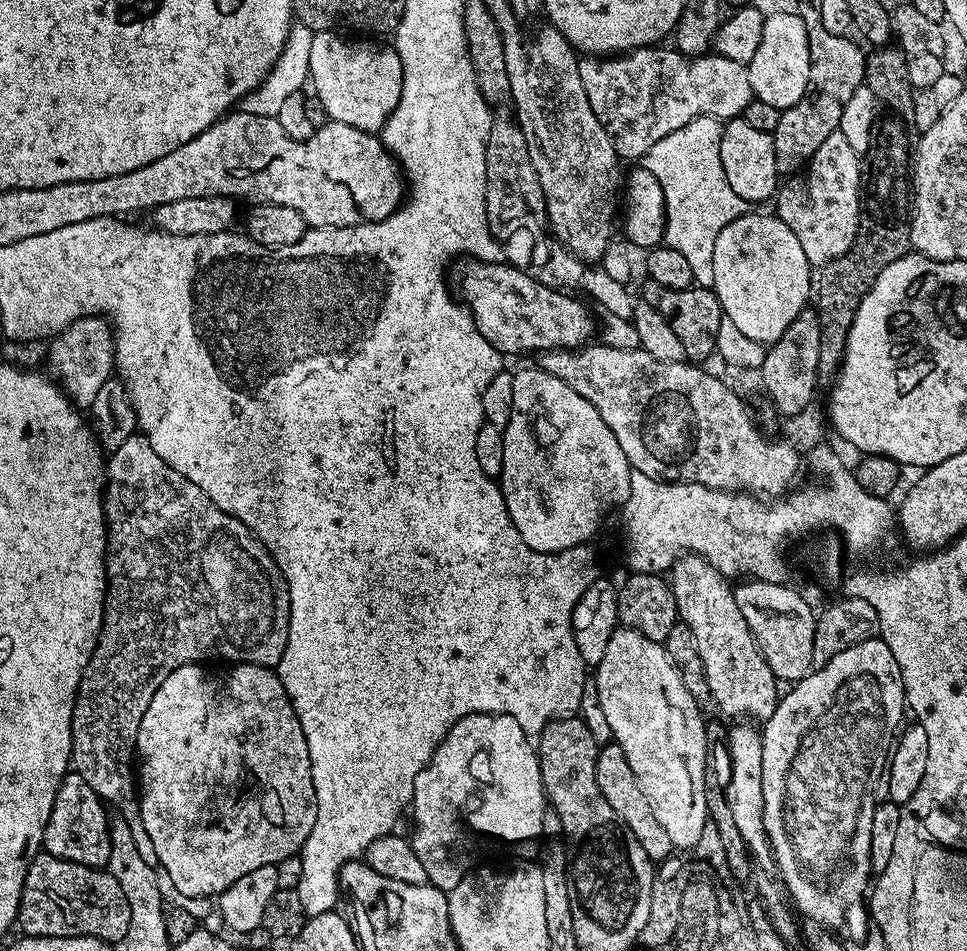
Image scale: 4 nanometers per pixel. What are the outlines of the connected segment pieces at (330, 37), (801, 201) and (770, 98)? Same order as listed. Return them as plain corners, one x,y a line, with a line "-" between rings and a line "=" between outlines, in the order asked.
339,31
318,32
313,35
310,42
310,88
317,98
322,102
322,106
326,106
326,114
329,120
337,120
346,126
354,126
354,130
362,130
373,134
379,133
380,129
390,118
390,114
394,110
394,106
398,106
400,95
402,94
402,58
398,58
395,47
391,43
388,44
371,44
368,38
352,38
356,40
347,40
347,35
341,34
=
838,130
830,134
830,138
822,142
822,146
818,146
803,171
789,175
785,179
788,181
779,185
774,197
775,215
779,216
782,222
786,222
790,230
794,230
802,251
813,266
827,266
834,258
846,255
852,248
860,217
860,162
861,157
854,150
850,150
850,142
846,142
846,138
842,138
=
792,10
765,15
760,41
750,53
746,67
755,99
781,110
794,106
802,98
810,78
810,50
802,18

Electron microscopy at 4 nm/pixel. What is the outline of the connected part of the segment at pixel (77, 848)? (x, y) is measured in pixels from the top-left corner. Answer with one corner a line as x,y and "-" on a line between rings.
70,770
54,794
54,806
44,831
43,851
66,862
78,862
82,866
104,868
110,858
110,812
94,790
90,790
86,778

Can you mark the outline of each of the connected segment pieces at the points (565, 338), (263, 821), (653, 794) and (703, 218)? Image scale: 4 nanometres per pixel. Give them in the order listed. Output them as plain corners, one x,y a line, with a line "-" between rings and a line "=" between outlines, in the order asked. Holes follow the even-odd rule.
465,259
464,264
456,272
456,284
460,287
458,296
466,305
472,317
476,319
478,330
490,346
494,346
501,354
508,352
549,352
555,348
579,348
587,345
594,336
594,316
587,312
583,304
575,300
575,295
567,291
551,287
543,279
527,276
525,269
507,262
489,262
486,260
=
233,664
225,667
225,672
208,673
204,668
207,667
176,668
165,678
164,684
158,686
141,716
136,732
135,755
138,757
140,817
146,834
150,834
150,842
154,842
154,854
158,854
159,867
165,868
170,874
170,879
180,894
216,898
234,882
238,882
238,878
250,874
250,870
258,870
258,866
267,864
276,865
288,856
297,855
304,847
310,830
314,830
318,806
306,734
302,730
302,722
298,722
298,714
282,686
280,677
271,668
253,664
=
618,626
618,634
610,638
610,646
606,646
606,654
602,662
595,665
594,672
596,700
612,731
611,739
622,746
622,754
626,754
626,762
630,762
630,770
634,770
634,778
638,778
642,794
646,794
654,809
654,818
658,818
666,834
670,834
673,849
694,847
703,838
704,828
706,832
710,824
704,789
708,730
706,720
700,717
701,705
692,697
690,690
686,690
686,682
682,682
682,674
674,666
664,645
646,638
646,634
638,634
638,630
633,628
-
620,634
630,634
630,648
624,648
626,642
=
699,116
682,130
666,134
662,142
654,142
642,158
642,167
654,174
664,195
663,243
678,250
690,262
696,284
702,288
714,286
714,242
718,234
734,218
750,210
748,201
738,198
726,182
720,161
720,139
724,124
713,116

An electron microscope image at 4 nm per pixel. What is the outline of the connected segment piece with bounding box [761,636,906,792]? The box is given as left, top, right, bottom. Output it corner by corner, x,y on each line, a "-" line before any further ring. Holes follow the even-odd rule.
876,636
848,647
841,654
836,654
826,666
813,669
807,676
797,681
791,687
793,689
777,701
775,710
780,712
780,716
784,716
784,720
780,720
780,752
772,752
776,744
772,744
772,736
768,736
768,729
761,727
764,767
768,776
777,776
776,782
782,786
780,792
784,792
784,772
788,770
788,760
792,760
792,752
796,752
796,740
800,740
800,732
804,732
804,728
808,728
808,720
812,720
812,716
816,716
816,712
820,712
820,708
824,708
824,704
832,700
836,684
840,684
844,676
852,676
852,672
876,672
876,676
880,676
880,684
884,684
884,700
888,700
888,724
892,724
893,730
899,731
902,724
901,716
906,712
906,701
901,668
895,661
894,654
890,653
890,648
886,646
884,640
-
772,764
776,764
776,768
772,768

